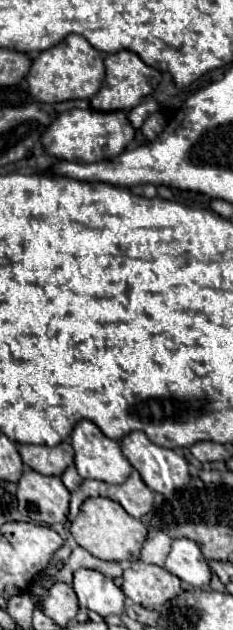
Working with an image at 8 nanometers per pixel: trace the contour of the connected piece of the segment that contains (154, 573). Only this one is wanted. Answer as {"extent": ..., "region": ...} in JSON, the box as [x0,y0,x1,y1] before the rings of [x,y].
{"extent":[121,559,179,609],"region":[[[135,559],[125,565],[121,589],[133,603],[153,609],[179,595],[179,579],[163,567],[147,565],[141,559]]]}

